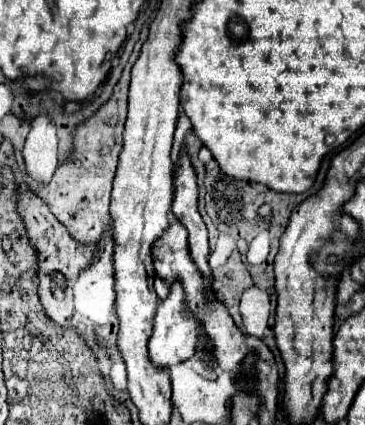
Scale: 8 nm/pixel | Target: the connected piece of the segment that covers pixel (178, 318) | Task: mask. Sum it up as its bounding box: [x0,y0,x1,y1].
[148,282,198,368]

